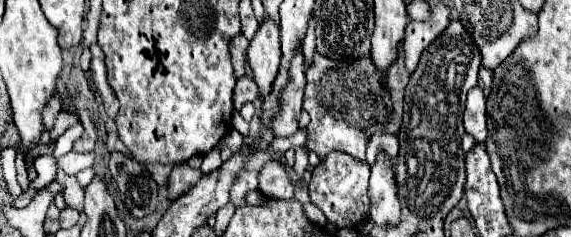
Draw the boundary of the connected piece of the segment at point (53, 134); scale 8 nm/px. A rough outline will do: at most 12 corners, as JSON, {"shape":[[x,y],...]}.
{"shape":[[60,112],[50,132],[49,144],[55,142],[79,116]]}

